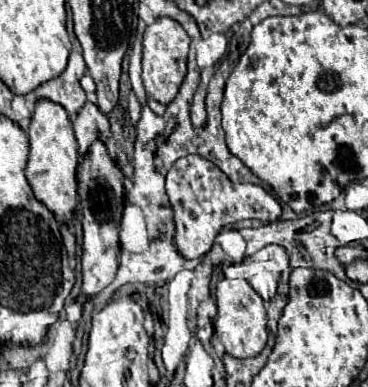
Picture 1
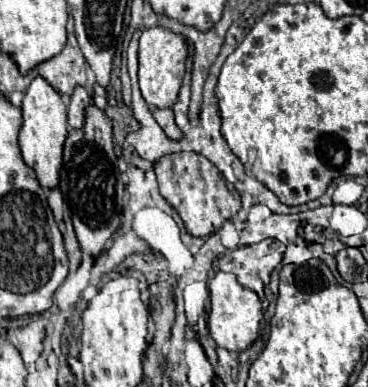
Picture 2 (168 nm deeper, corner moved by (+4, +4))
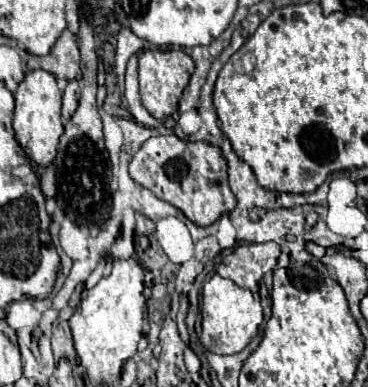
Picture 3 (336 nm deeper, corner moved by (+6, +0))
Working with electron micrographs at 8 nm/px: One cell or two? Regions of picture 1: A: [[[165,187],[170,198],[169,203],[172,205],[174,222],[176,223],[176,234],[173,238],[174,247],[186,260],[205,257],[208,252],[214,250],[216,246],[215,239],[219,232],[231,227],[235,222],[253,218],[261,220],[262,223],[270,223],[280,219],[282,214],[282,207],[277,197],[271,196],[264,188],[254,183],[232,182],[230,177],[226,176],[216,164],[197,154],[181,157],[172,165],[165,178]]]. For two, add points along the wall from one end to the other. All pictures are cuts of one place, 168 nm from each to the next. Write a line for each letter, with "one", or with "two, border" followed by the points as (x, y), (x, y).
A: one

